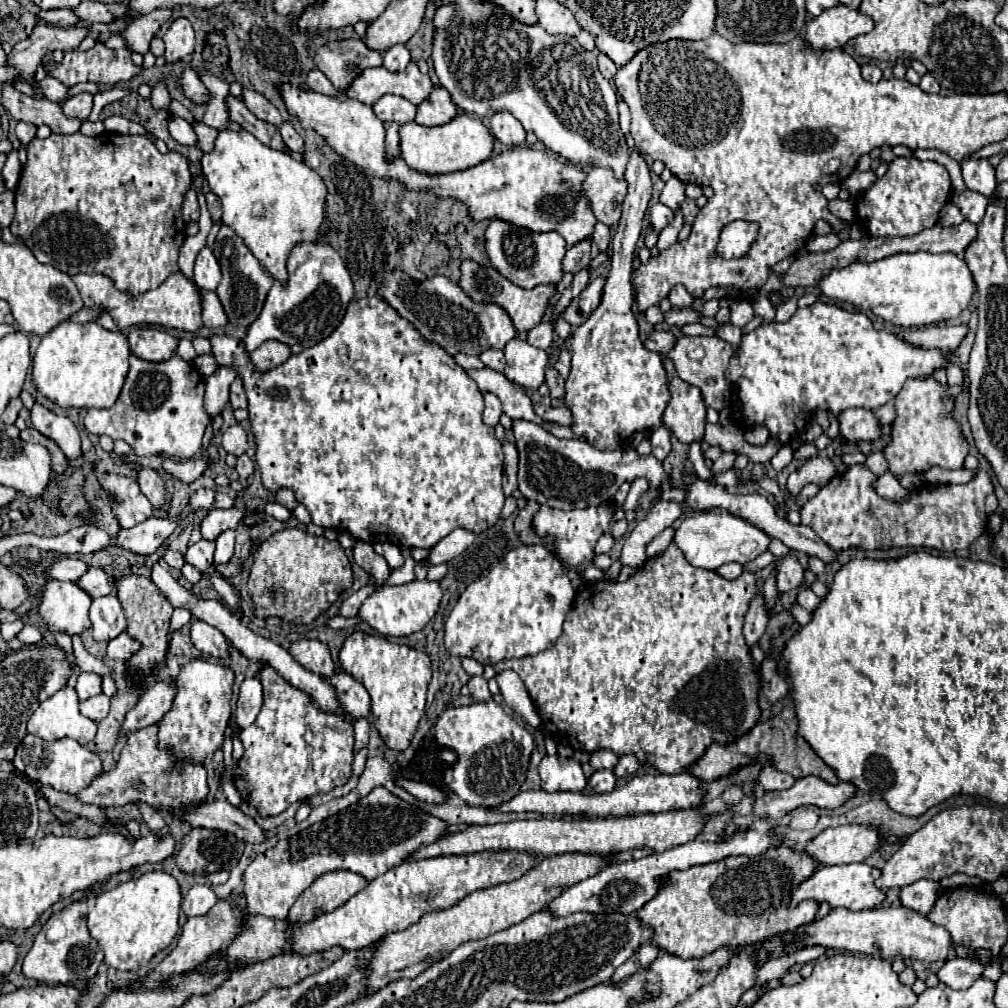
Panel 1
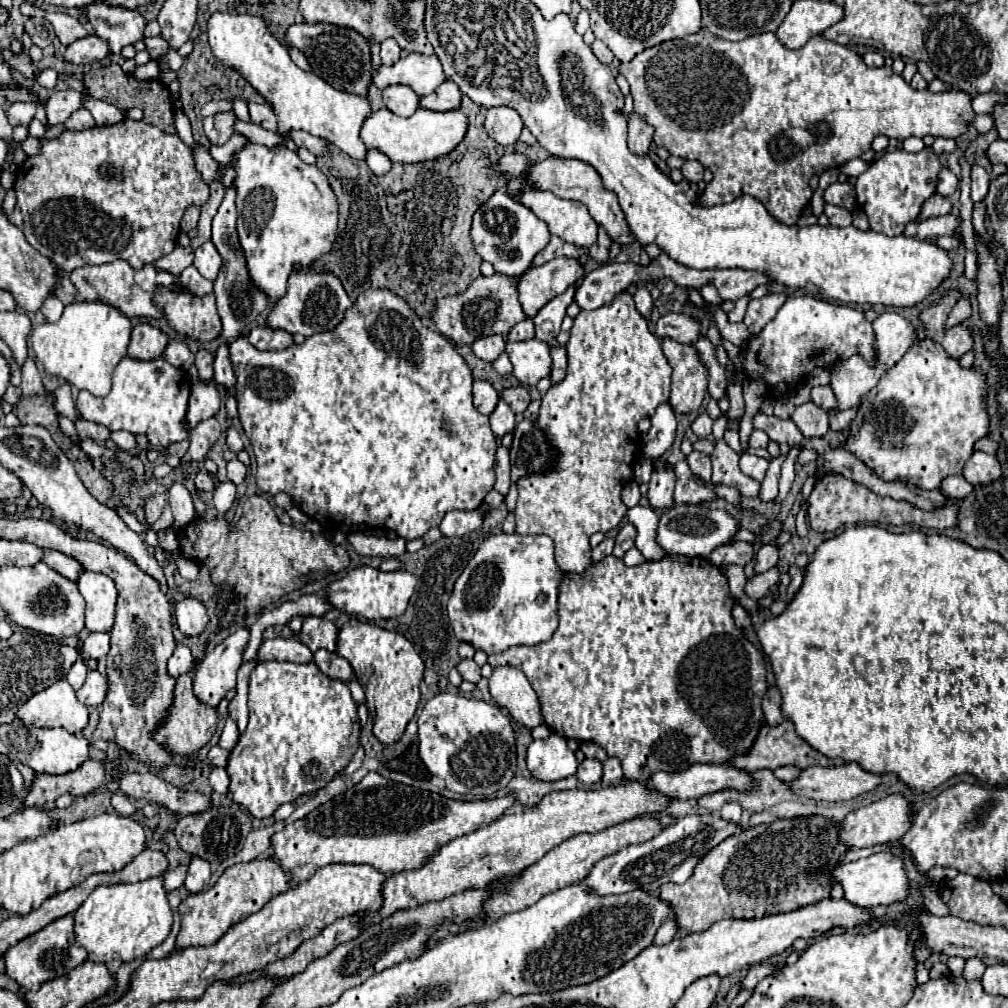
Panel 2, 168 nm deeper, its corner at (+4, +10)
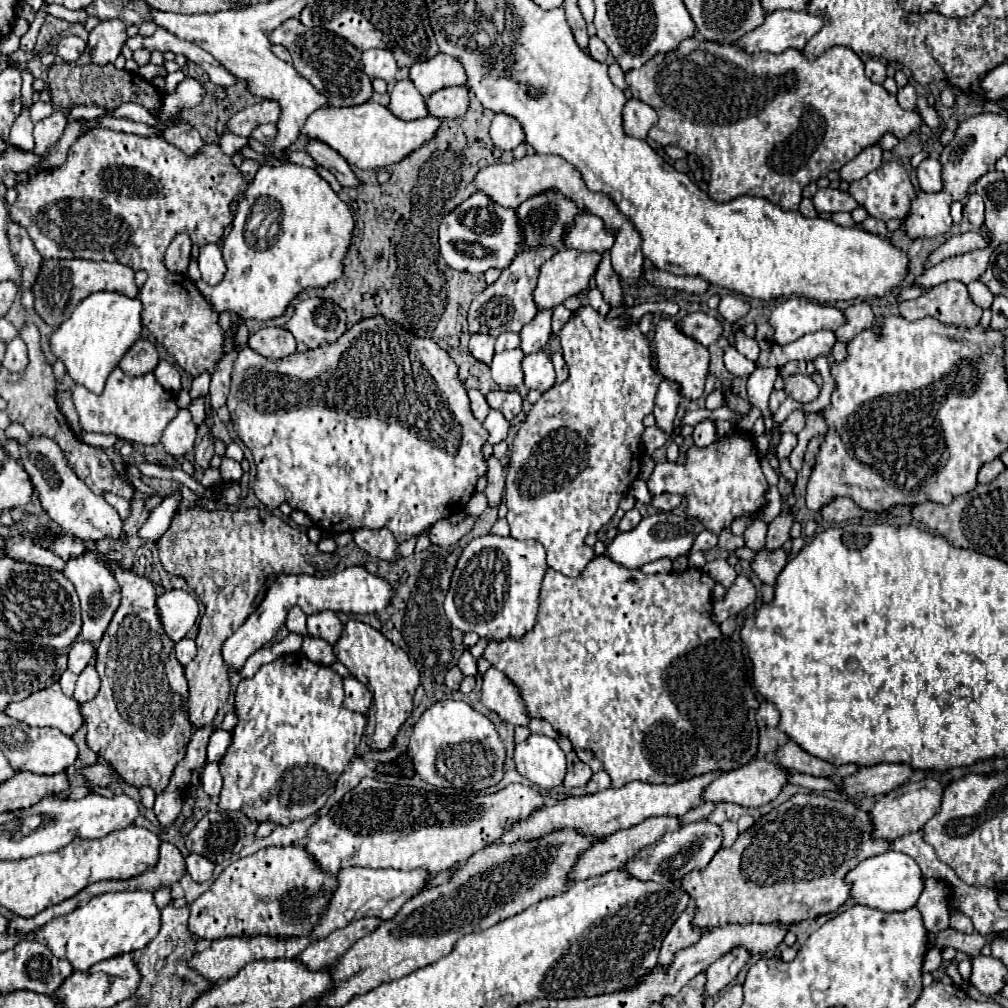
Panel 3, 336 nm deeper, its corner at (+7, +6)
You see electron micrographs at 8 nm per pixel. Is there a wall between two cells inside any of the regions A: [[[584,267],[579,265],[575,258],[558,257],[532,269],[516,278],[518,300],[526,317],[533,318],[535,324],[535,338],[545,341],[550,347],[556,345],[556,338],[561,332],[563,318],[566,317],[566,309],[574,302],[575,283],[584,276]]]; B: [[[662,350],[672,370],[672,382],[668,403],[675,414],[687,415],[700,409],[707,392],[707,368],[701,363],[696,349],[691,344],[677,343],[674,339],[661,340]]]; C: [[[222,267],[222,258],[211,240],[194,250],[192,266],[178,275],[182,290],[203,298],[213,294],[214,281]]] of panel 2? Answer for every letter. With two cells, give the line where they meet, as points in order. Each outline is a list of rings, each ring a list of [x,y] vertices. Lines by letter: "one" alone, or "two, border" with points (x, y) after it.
A: two, border (573, 285), (570, 284), (562, 292), (553, 296), (531, 317)
B: one
C: two, border (192, 266), (203, 275), (213, 282)

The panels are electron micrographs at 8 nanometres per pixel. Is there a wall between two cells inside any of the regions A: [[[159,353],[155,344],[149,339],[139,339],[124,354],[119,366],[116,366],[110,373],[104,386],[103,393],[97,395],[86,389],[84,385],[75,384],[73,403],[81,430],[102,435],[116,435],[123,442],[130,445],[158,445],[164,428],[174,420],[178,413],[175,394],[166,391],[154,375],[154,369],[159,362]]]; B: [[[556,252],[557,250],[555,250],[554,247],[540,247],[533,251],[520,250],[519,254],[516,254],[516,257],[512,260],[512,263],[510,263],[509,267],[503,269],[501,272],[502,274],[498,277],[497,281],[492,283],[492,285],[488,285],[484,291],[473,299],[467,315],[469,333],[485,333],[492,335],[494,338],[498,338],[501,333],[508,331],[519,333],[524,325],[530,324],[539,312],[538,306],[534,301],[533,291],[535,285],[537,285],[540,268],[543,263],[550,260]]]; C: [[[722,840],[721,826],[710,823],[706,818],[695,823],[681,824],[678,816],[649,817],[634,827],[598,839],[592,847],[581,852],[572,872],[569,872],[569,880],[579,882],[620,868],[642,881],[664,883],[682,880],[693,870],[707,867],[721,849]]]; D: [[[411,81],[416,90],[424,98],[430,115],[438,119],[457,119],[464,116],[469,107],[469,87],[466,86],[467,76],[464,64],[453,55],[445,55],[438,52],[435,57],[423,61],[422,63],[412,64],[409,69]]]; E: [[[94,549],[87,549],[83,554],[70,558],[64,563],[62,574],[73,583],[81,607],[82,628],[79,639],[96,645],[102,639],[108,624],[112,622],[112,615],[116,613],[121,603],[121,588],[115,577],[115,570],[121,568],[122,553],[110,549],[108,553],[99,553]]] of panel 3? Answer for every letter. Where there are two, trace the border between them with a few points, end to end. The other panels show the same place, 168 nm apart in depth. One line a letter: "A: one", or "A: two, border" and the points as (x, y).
A: two, border (118, 366), (129, 376), (138, 376), (148, 371), (152, 372)
B: one
C: two, border (681, 824), (676, 830), (666, 832), (658, 840), (642, 848), (623, 867)
D: two, border (465, 86), (446, 86), (432, 92), (426, 98)
E: one

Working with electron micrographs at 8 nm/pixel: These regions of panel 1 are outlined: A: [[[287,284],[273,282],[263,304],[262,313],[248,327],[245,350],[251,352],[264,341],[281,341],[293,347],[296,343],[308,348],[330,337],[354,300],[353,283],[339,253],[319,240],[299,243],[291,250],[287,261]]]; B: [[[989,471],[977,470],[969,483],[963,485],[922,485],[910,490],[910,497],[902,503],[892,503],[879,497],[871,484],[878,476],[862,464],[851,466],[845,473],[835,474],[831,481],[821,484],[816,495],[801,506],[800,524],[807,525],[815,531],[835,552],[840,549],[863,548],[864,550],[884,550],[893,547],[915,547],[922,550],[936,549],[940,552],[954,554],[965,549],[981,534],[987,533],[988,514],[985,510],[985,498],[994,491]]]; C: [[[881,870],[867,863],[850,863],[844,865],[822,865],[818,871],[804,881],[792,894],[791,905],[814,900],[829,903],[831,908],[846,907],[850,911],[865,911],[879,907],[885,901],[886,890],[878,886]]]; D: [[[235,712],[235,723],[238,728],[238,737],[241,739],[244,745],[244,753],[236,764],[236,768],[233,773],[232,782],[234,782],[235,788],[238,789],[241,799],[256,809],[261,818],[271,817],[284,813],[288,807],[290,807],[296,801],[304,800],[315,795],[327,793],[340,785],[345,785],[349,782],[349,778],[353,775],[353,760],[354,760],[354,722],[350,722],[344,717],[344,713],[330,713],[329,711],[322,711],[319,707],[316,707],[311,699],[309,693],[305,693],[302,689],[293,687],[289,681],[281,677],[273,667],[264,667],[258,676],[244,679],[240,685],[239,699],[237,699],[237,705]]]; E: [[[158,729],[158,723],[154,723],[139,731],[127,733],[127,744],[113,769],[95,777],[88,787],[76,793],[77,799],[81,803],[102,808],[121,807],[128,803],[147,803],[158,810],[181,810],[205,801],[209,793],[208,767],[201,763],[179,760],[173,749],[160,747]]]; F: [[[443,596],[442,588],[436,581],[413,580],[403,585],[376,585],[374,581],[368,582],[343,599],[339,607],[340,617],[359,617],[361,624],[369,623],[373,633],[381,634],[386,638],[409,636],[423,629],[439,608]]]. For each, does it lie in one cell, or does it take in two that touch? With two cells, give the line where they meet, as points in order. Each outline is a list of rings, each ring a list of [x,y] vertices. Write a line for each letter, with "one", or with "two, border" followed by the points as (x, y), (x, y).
A: one
B: one
C: one
D: two, border (258, 676), (262, 690), (262, 704), (258, 715), (250, 724), (238, 730)
E: one
F: two, border (376, 585), (362, 601), (356, 612), (357, 615)

